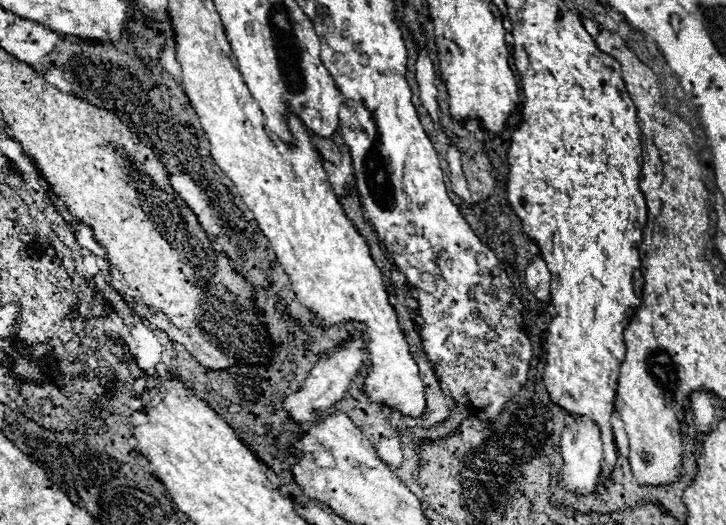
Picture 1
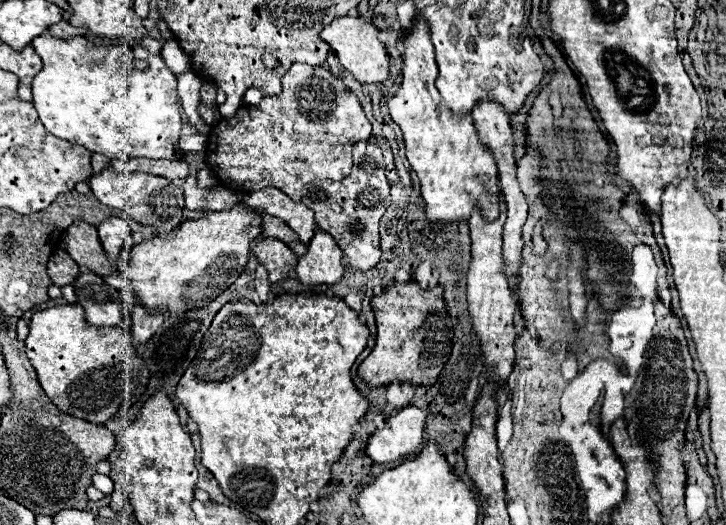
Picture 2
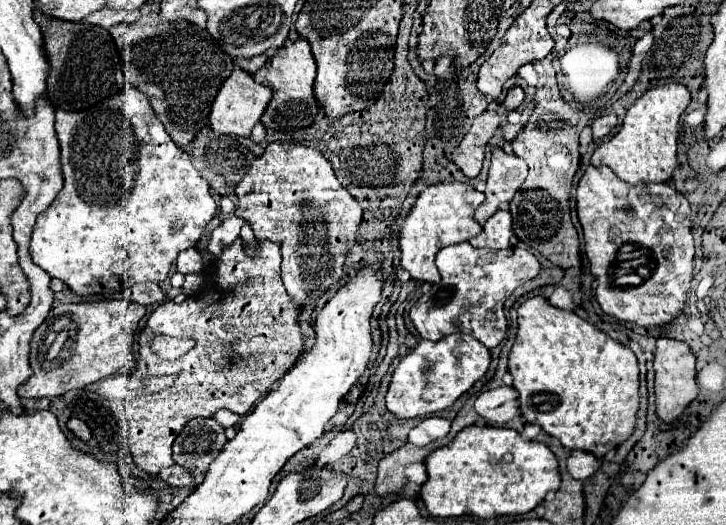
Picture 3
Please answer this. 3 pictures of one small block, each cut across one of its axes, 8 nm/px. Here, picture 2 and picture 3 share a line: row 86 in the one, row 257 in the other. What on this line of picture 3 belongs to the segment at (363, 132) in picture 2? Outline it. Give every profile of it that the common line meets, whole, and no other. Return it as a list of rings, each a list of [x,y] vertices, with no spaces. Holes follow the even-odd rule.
[[[272,142],[272,144],[268,144],[266,150],[264,150],[264,154],[252,162],[252,166],[250,166],[248,172],[244,174],[244,178],[238,182],[238,186],[236,186],[236,196],[238,196],[236,216],[244,218],[244,220],[250,224],[250,228],[254,230],[256,240],[270,240],[270,242],[280,244],[280,248],[282,248],[282,282],[284,282],[288,294],[292,296],[292,300],[296,302],[296,306],[298,306],[298,308],[308,308],[310,304],[318,304],[320,298],[322,298],[322,294],[326,294],[326,292],[342,278],[346,254],[348,254],[348,250],[356,244],[356,240],[358,240],[358,226],[360,226],[360,222],[362,222],[362,208],[360,208],[360,204],[350,196],[350,192],[348,192],[346,188],[340,186],[340,182],[336,180],[336,176],[334,176],[334,172],[332,172],[332,166],[326,162],[326,158],[322,156],[322,152],[316,150],[316,148],[310,148],[310,146],[290,144],[290,142]]]

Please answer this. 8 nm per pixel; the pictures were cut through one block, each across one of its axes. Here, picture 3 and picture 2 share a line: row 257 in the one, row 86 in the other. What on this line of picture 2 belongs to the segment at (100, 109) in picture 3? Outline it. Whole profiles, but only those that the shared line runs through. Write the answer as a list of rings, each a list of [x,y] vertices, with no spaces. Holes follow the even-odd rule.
[[[48,32],[38,36],[32,46],[44,64],[32,82],[32,104],[50,134],[104,154],[110,160],[138,156],[152,160],[184,158],[178,146],[182,130],[178,80],[158,54],[142,46],[96,46],[86,36],[62,40]],[[138,58],[148,62],[148,70],[134,66]]]

